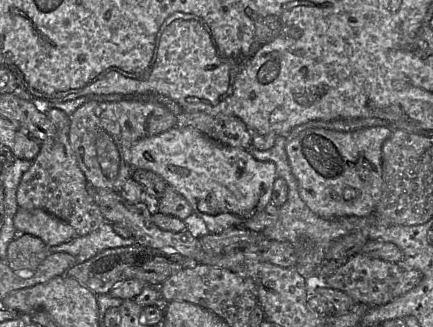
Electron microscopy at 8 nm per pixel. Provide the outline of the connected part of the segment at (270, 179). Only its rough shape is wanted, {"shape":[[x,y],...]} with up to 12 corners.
{"shape":[[175,126],[137,141],[212,234],[271,202],[275,163]]}

